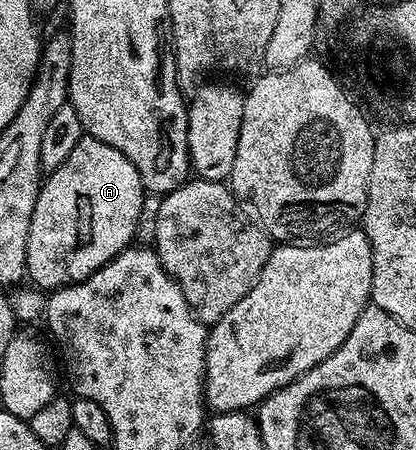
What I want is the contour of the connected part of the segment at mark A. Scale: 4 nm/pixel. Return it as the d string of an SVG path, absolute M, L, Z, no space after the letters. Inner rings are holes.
M84 135L80 143L76 143L72 155L68 155L68 159L64 159L64 163L60 163L60 167L41 182L26 244L29 280L34 280L31 282L39 290L53 291L88 279L88 275L104 267L118 253L123 253L135 240L143 196L142 180L132 162L116 151L116 147L108 147L108 143L100 143L100 139Z

